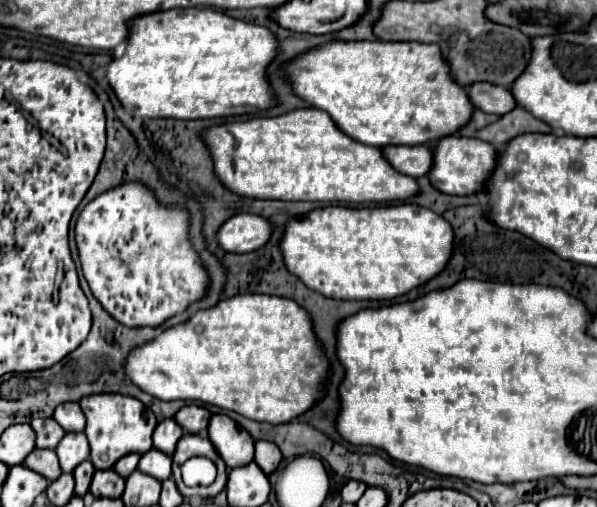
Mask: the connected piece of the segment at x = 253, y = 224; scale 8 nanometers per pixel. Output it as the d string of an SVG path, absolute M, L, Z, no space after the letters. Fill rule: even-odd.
M253 213L231 217L217 233L219 245L231 253L249 253L263 247L271 237L271 223Z

